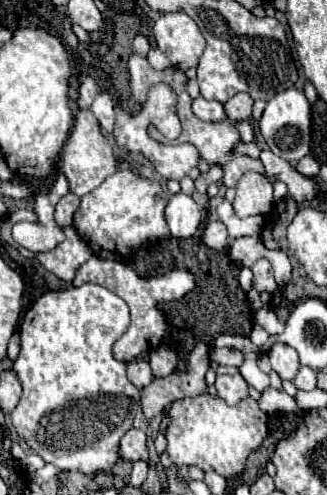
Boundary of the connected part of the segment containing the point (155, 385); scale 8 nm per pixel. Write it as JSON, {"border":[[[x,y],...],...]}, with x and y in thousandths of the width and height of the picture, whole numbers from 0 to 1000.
{"border":[[[606,691],[587,715],[575,715],[569,756],[520,756],[514,764],[471,764],[459,780],[434,788],[434,828],[446,844],[495,840],[495,832],[538,808],[575,800],[630,796],[630,752],[642,743],[636,699]]]}

